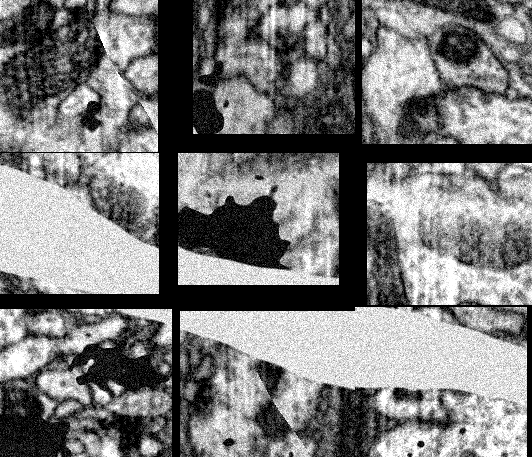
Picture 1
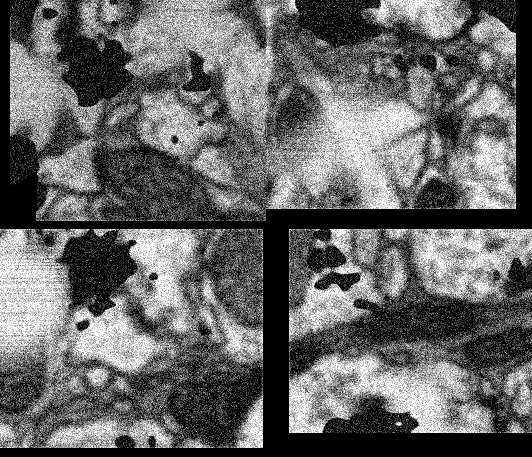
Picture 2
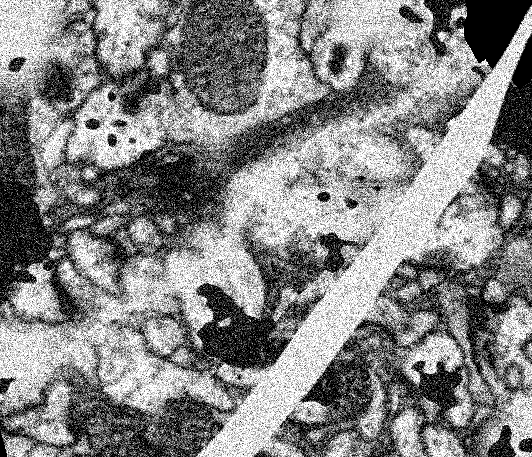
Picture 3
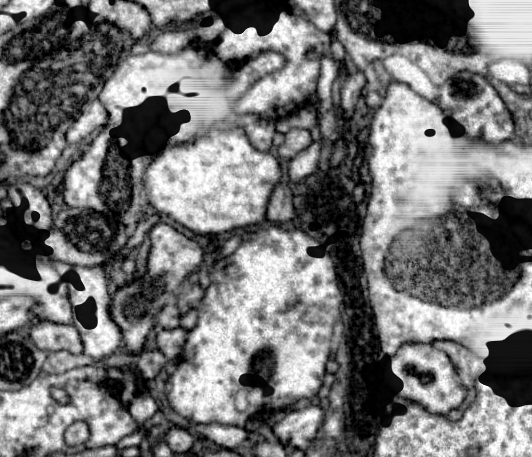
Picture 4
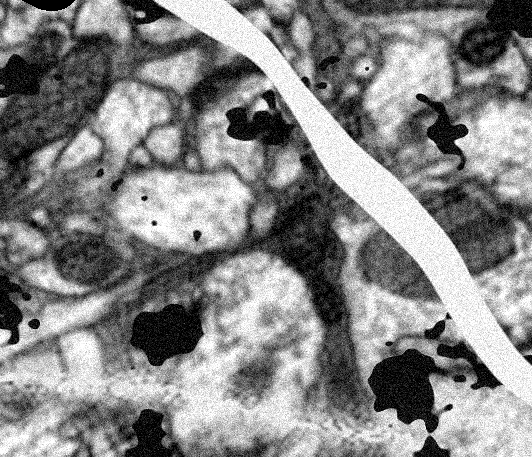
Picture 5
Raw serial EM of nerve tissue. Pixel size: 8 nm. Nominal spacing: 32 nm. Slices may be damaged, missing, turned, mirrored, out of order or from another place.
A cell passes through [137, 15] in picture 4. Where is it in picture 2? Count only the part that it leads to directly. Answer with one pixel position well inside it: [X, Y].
[70, 166]

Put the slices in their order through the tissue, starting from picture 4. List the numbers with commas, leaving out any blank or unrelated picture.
4, 3, 1, 5, 2

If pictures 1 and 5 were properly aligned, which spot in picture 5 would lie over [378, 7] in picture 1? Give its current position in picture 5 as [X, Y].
[383, 24]

